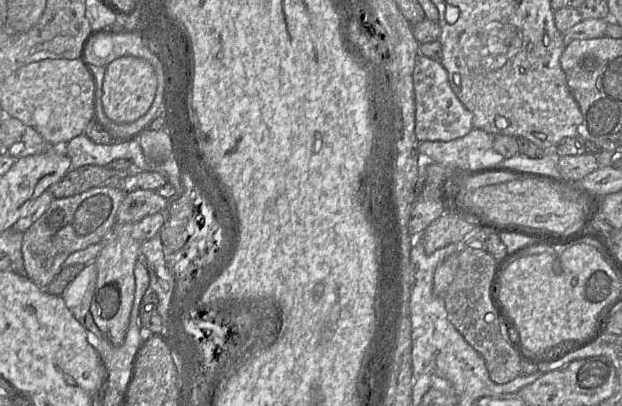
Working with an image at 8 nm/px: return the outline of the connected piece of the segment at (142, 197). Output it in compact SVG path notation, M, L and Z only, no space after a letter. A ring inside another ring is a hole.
M136 190L126 194L117 215L117 224L136 223L146 216L165 212L169 201L156 190Z

